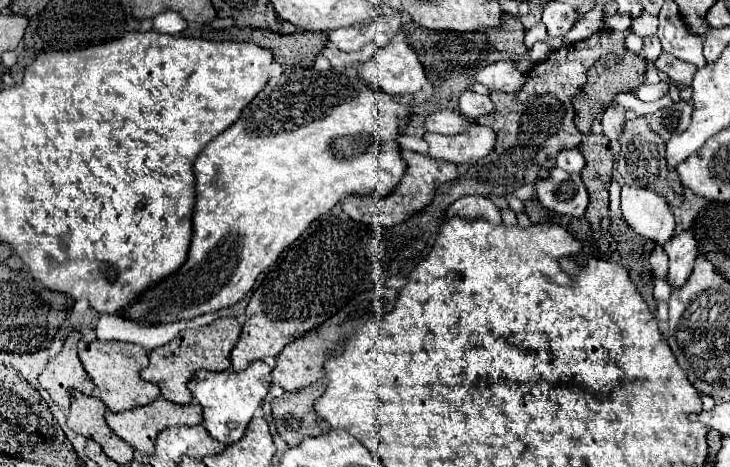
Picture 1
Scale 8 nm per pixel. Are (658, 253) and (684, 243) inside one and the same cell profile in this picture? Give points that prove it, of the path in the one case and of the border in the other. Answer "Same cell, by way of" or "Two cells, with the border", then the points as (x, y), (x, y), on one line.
Two cells, with the border (663, 245), (663, 248), (665, 249), (665, 252), (668, 256), (668, 272), (666, 273), (665, 278)

